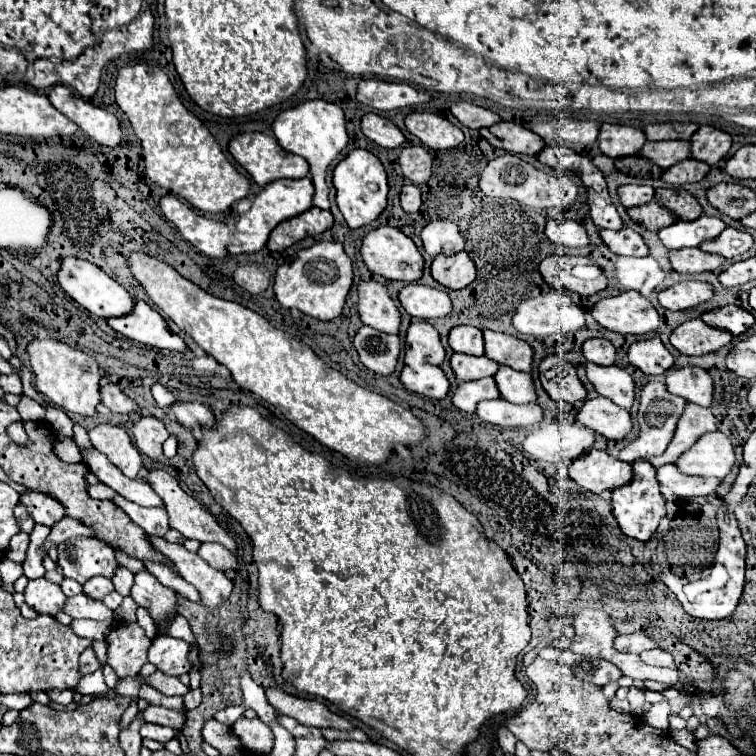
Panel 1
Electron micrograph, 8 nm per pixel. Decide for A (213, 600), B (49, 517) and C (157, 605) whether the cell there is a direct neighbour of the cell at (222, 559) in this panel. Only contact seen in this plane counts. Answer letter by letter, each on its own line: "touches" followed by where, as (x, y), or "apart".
A: touches (208, 564)
B: apart
C: apart

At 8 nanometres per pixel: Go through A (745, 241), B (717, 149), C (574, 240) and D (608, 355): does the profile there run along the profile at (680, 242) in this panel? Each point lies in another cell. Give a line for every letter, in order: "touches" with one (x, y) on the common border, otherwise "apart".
A: touches (712, 238)
B: apart
C: apart
D: apart

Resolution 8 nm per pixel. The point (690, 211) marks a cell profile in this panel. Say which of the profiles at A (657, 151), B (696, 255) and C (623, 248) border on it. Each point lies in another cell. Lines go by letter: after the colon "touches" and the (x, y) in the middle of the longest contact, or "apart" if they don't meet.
A: apart
B: apart
C: apart

